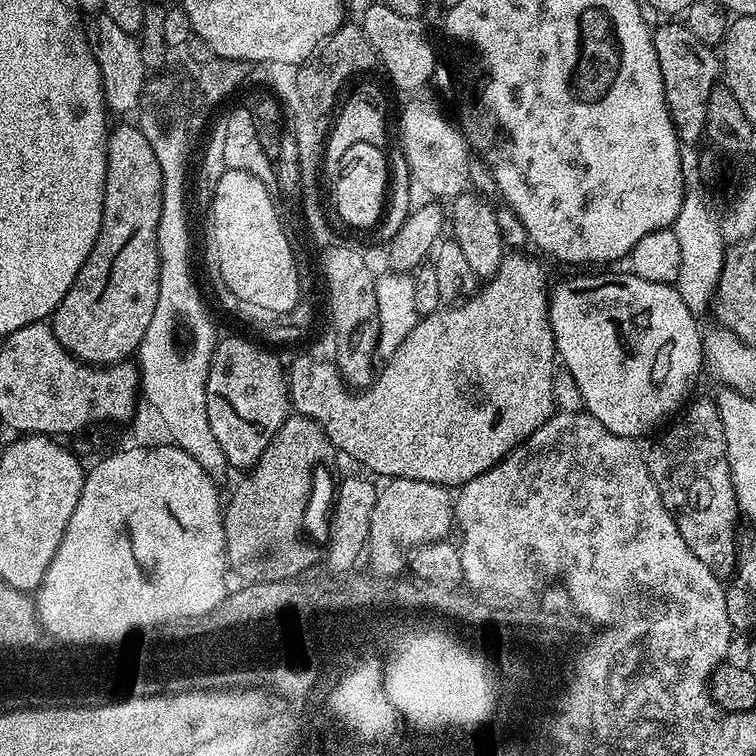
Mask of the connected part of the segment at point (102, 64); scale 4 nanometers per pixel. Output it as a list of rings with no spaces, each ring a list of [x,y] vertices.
[[[103,12],[91,15],[85,23],[84,36],[87,38],[87,45],[90,46],[91,54],[94,55],[94,60],[98,64],[99,76],[103,82],[103,94],[105,107],[111,112],[130,112],[133,113],[141,103],[142,90],[146,84],[147,76],[145,74],[145,55],[139,44],[136,42],[137,37],[130,32],[122,30],[120,26],[115,24],[115,21],[110,19],[109,15]]]

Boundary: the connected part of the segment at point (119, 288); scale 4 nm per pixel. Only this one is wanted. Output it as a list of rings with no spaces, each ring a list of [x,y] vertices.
[[[135,123],[120,124],[108,133],[108,145],[106,146],[106,186],[104,187],[104,209],[102,210],[102,226],[98,230],[98,238],[86,258],[82,262],[82,270],[78,270],[78,278],[74,278],[74,286],[66,290],[66,298],[58,302],[50,317],[52,333],[58,338],[58,342],[71,356],[83,360],[85,364],[107,366],[118,364],[129,359],[128,356],[139,349],[142,342],[142,334],[146,334],[146,326],[150,326],[150,318],[154,318],[154,306],[158,306],[158,282],[160,281],[160,259],[158,258],[158,218],[162,214],[162,171],[159,169],[158,159],[154,156],[154,147],[146,140],[146,135],[137,128]]]

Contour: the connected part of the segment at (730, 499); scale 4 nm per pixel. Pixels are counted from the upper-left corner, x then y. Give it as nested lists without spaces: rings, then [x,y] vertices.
[[[715,399],[694,400],[687,405],[684,420],[665,434],[652,456],[650,452],[648,469],[666,510],[674,518],[682,538],[686,538],[686,546],[694,550],[694,558],[706,562],[717,576],[728,578],[736,570],[738,509],[727,464],[726,438]]]

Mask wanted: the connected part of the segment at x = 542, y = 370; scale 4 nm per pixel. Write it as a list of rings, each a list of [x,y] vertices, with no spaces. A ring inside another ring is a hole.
[[[512,250],[504,257],[496,275],[491,280],[483,281],[476,291],[471,293],[463,302],[453,303],[451,306],[441,306],[436,312],[417,319],[414,330],[406,334],[406,342],[398,346],[393,356],[387,357],[388,364],[379,369],[378,375],[370,387],[363,390],[353,390],[345,384],[340,372],[334,364],[328,367],[321,362],[310,362],[303,354],[297,355],[292,368],[287,373],[288,399],[295,415],[305,416],[315,422],[326,434],[326,438],[332,444],[337,453],[345,452],[352,460],[357,460],[364,468],[377,472],[383,478],[395,478],[397,480],[421,480],[431,484],[442,484],[449,490],[459,489],[470,478],[478,478],[486,470],[490,470],[509,456],[518,445],[523,444],[530,434],[541,428],[549,418],[557,411],[554,390],[552,389],[552,374],[558,367],[558,353],[556,339],[552,333],[552,323],[548,317],[548,297],[550,295],[550,283],[548,284],[548,272],[532,256],[523,256],[523,251]]]

